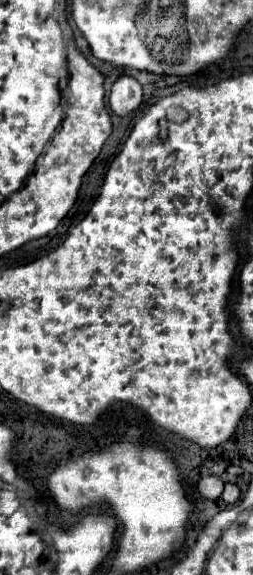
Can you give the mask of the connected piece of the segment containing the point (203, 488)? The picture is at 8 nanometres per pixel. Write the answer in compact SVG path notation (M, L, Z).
M205 476L197 484L197 492L207 500L217 500L223 490L223 480L217 476Z

